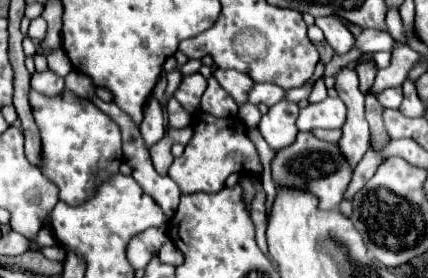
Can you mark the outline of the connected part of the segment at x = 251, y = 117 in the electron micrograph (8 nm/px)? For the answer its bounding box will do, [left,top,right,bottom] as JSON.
[238,103,262,128]

